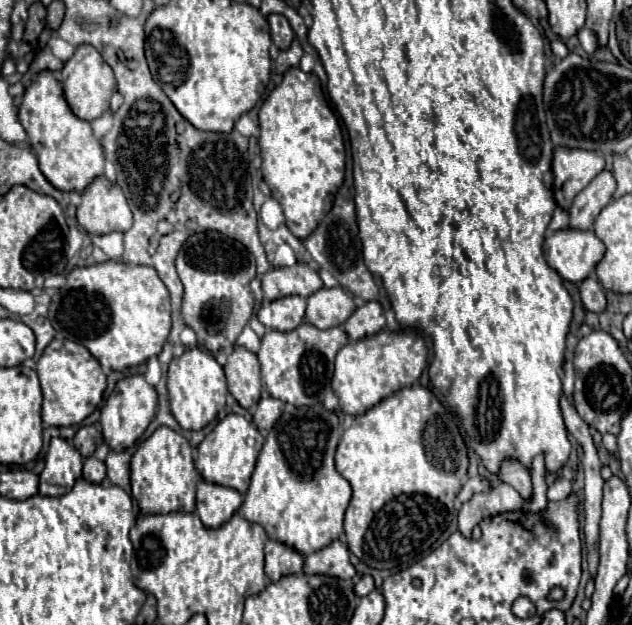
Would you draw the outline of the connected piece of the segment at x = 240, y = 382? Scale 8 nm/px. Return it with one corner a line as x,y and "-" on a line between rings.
234,348
224,366
228,392
242,408
252,408
260,400
260,364
256,354
246,348

